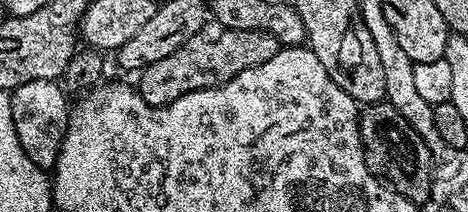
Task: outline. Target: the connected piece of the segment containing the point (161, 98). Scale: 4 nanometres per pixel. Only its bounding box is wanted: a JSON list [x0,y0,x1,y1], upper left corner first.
[138,28,282,108]

